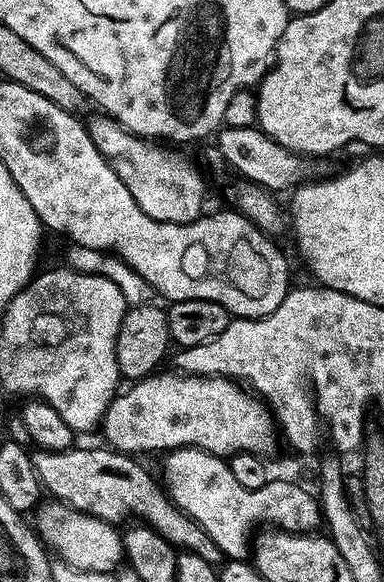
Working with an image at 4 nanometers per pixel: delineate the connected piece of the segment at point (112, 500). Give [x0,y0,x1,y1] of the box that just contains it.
[32,447,222,563]

